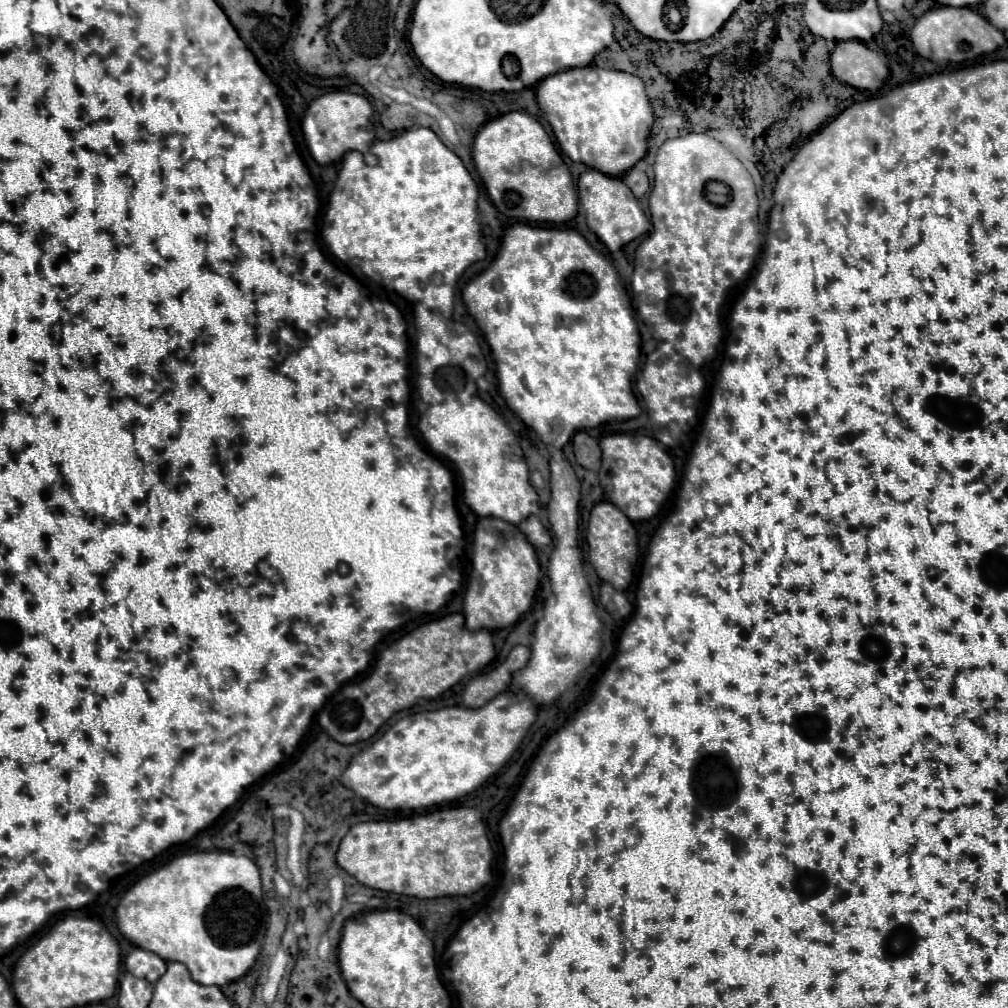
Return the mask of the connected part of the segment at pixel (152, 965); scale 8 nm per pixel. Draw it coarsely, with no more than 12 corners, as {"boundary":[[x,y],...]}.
{"boundary":[[132,949],[124,967],[150,983],[166,973],[166,961]]}

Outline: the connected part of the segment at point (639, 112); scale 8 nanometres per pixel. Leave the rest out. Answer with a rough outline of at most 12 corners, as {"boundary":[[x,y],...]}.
{"boundary":[[596,65],[536,97],[572,161],[622,177],[654,123],[636,75]]}

